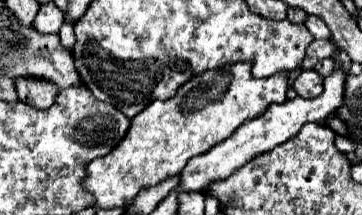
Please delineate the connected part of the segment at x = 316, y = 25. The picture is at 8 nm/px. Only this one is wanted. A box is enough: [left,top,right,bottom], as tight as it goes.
[304,16,330,40]

